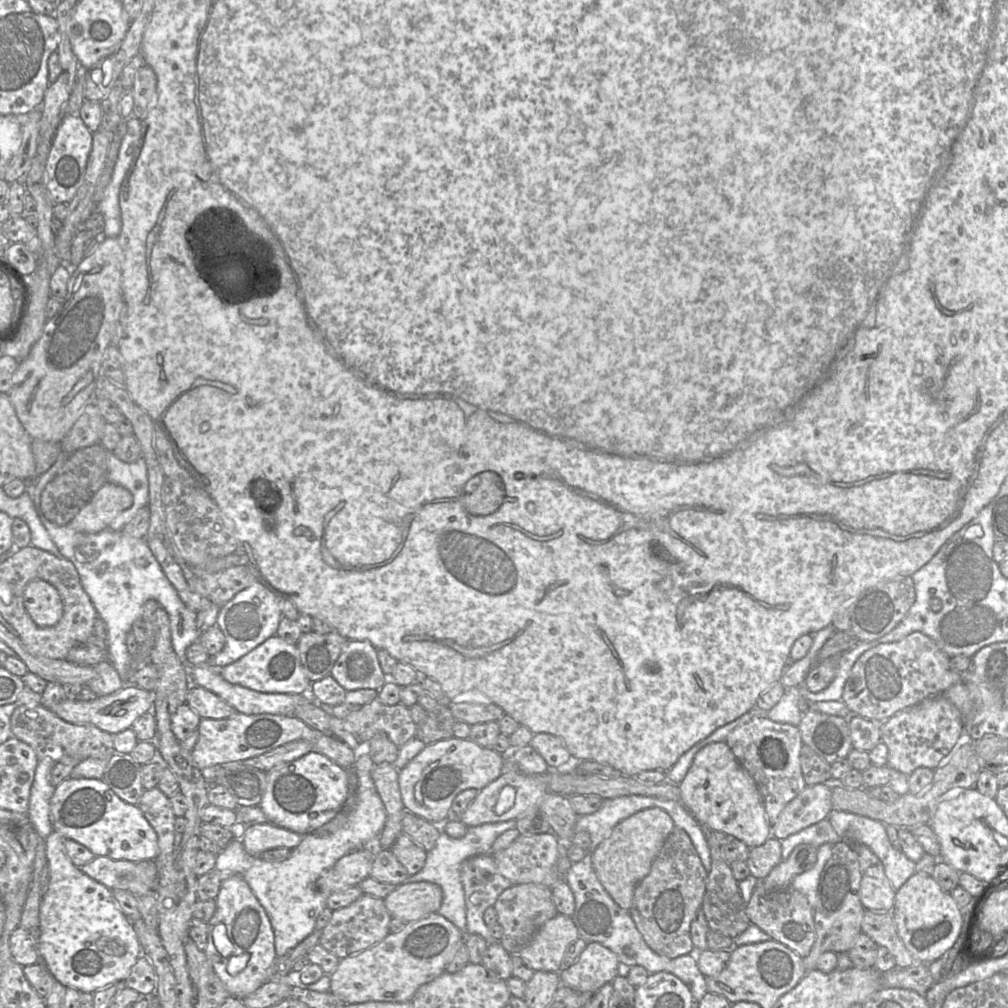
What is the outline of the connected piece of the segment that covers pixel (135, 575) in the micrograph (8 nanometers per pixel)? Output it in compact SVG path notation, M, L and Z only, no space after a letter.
M62 455L39 479L30 481L28 489L42 524L64 558L70 560L76 567L83 589L90 597L98 616L106 624L108 660L119 676L129 669L132 674L132 656L126 646L126 636L132 630L133 623L142 618L145 602L154 599L167 611L173 650L180 661L189 668L186 649L199 641L201 634L196 626L197 613L190 610L181 600L147 541L127 536L121 531L112 531L110 528L98 533L83 533L69 524L64 526L54 524L45 517L41 508L41 495L63 466L65 456L68 455Z

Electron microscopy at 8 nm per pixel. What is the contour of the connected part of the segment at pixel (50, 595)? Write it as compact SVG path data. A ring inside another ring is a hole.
M34 579L26 585L24 606L32 620L41 627L56 625L63 615L63 603L58 590L41 579Z

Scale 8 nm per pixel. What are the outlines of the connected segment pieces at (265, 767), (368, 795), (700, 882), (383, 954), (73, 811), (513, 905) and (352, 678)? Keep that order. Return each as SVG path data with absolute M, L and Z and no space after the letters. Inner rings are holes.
M296 740L281 745L263 755L246 759L244 764L268 772L278 765L299 759L300 757L313 751L313 745L306 740Z
M370 754L360 755L356 759L353 765L353 770L357 777L356 801L348 813L347 822L336 832L327 836L316 836L315 834L304 835L302 842L292 850L290 857L281 862L270 862L262 859L261 856L248 854L244 849L243 843L235 838L217 855L215 869L218 871L220 880L223 882L234 875L242 876L259 903L265 909L274 931L276 956L283 956L288 950L298 945L315 930L316 920L327 907L327 899L330 896L323 895L323 893L317 889L316 881L343 856L354 850L368 848L371 849L375 856L382 850L380 834L386 824L387 811L372 779L371 772L373 767L374 763Z
M675 826L654 860L648 875L636 886L629 913L647 945L657 954L676 958L695 954L691 923L702 907L708 872L688 833Z
M438 912L429 915L428 917L422 918L417 921L408 922L405 924L404 928L397 933L389 933L382 941L373 945L372 947L363 950L357 954L348 956L346 958L340 959L337 969L333 974L330 975L330 992L338 997L345 1004L358 1004L370 1001L377 1002L409 1002L412 1000L417 989L425 983L428 983L446 972L446 967L451 961L454 955L454 948L460 940L465 942L465 934L458 929L452 922L447 920L444 916L440 915Z
M73 779L61 782L50 801L53 831L87 847L95 856L138 863L160 854L158 835L137 805L120 799L102 779Z
M537 883L513 885L499 895L493 907L497 912L497 922L503 928L499 943L511 955L519 954L543 924L558 915L552 899L552 889Z
M348 640L330 675L346 691L379 690L388 680L377 656L377 648L368 641Z

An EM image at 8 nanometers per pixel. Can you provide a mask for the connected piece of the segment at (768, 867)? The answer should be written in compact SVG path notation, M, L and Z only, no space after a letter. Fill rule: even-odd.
M770 836L764 844L750 848L746 863L757 879L765 878L782 860L781 840Z

